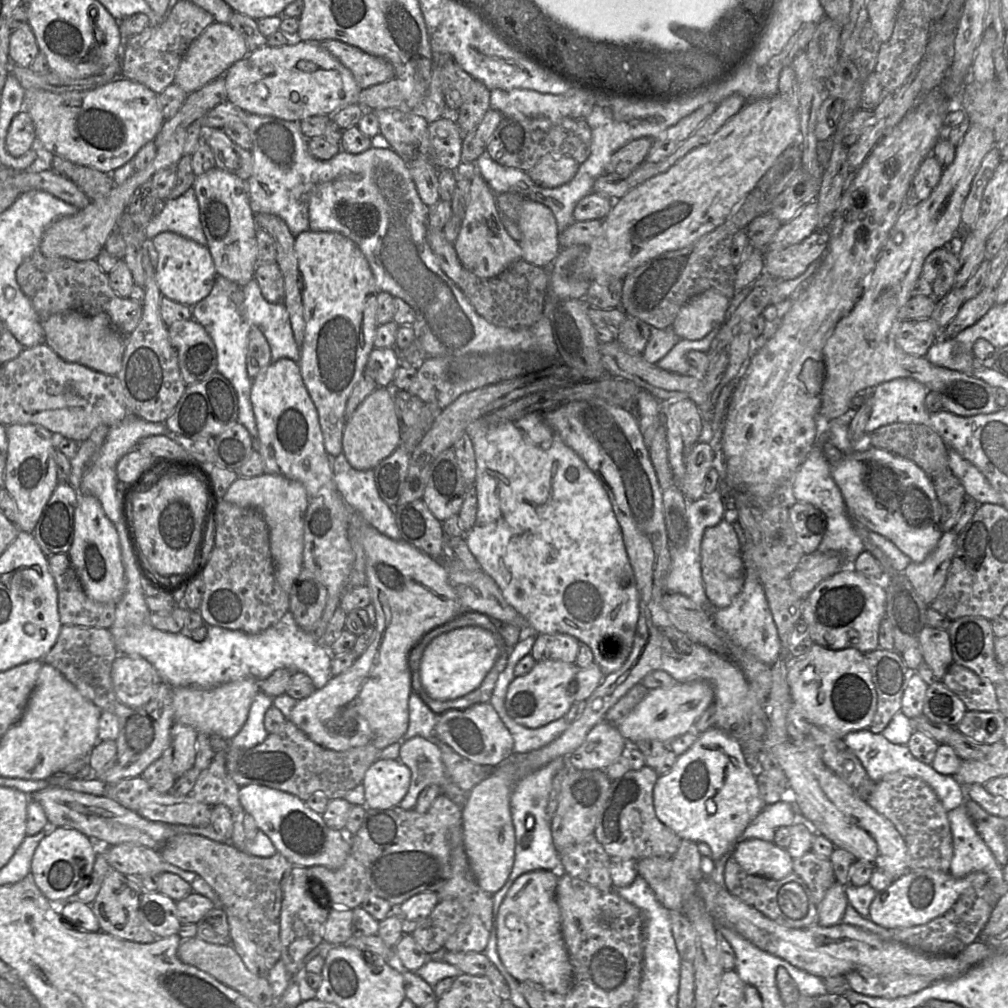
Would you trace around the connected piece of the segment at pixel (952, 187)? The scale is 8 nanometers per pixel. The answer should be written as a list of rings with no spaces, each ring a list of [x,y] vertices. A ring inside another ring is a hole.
[[[971,124],[963,139],[956,146],[953,162],[944,168],[940,181],[930,196],[914,206],[906,206],[899,213],[881,249],[864,291],[854,308],[841,318],[823,348],[825,379],[821,391],[820,420],[831,420],[845,414],[852,408],[852,399],[860,391],[870,391],[875,386],[897,378],[911,378],[925,385],[931,392],[939,394],[942,410],[955,415],[969,417],[990,414],[1000,408],[993,394],[993,387],[983,380],[965,373],[936,366],[926,357],[917,357],[904,352],[896,343],[896,334],[905,318],[905,307],[912,297],[911,291],[921,276],[923,263],[934,249],[945,246],[961,228],[961,212],[972,180],[981,162],[991,148],[996,146],[993,132],[981,125]]]

